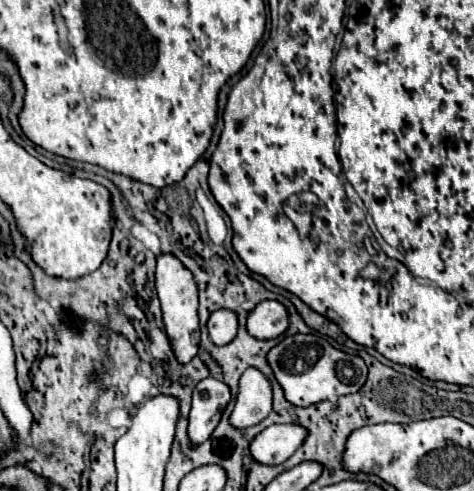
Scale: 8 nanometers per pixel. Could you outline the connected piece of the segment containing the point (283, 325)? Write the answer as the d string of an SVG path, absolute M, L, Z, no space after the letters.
M265 300L249 312L247 318L247 332L259 340L271 340L289 328L289 314L287 308L277 300Z

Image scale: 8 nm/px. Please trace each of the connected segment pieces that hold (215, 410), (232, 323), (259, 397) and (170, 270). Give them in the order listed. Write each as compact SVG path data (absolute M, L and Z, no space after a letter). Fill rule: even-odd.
M209 376L197 384L189 414L189 440L193 446L205 442L213 434L229 400L231 390L225 382Z
M227 308L213 312L209 322L207 322L209 336L217 346L229 344L237 336L237 326L239 326L237 314L233 310L227 310Z
M247 368L239 380L239 396L231 414L235 428L259 424L273 410L273 390L267 376L257 368Z
M159 254L157 256L157 294L161 300L161 310L163 310L163 322L167 328L167 336L171 340L173 352L179 362L189 362L197 350L199 350L199 296L197 296L197 282L193 280L193 274L177 256L173 254Z

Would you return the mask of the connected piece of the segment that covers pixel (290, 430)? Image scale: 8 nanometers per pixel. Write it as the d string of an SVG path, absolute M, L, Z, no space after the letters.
M273 424L255 436L249 450L261 464L283 464L305 442L307 428L299 424Z

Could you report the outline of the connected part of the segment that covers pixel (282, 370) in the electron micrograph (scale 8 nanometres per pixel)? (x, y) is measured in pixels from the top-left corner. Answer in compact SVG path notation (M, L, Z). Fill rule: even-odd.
M317 334L285 336L267 354L267 358L275 372L275 378L283 386L285 398L295 406L311 406L335 396L359 392L367 380L367 366L361 356L337 350Z

